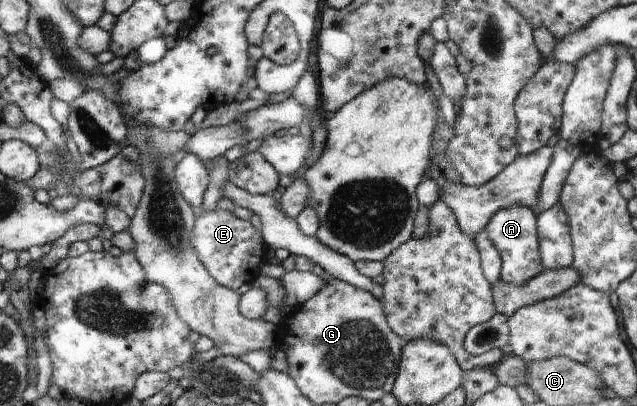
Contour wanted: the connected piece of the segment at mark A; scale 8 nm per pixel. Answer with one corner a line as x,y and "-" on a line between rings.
514,205
501,208
485,226
489,240
499,250
503,261
500,280
511,286
523,286
529,280
536,279
545,270
541,264
539,227
536,224
536,212
525,206

